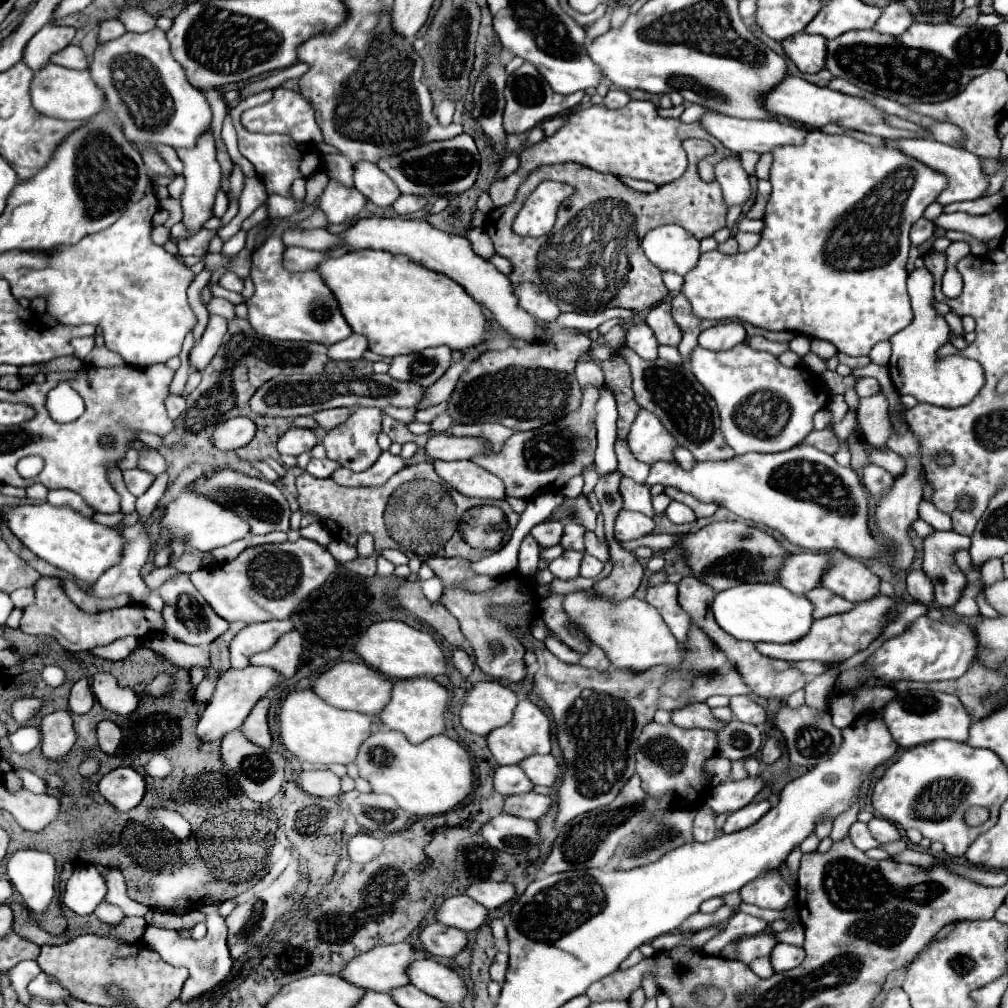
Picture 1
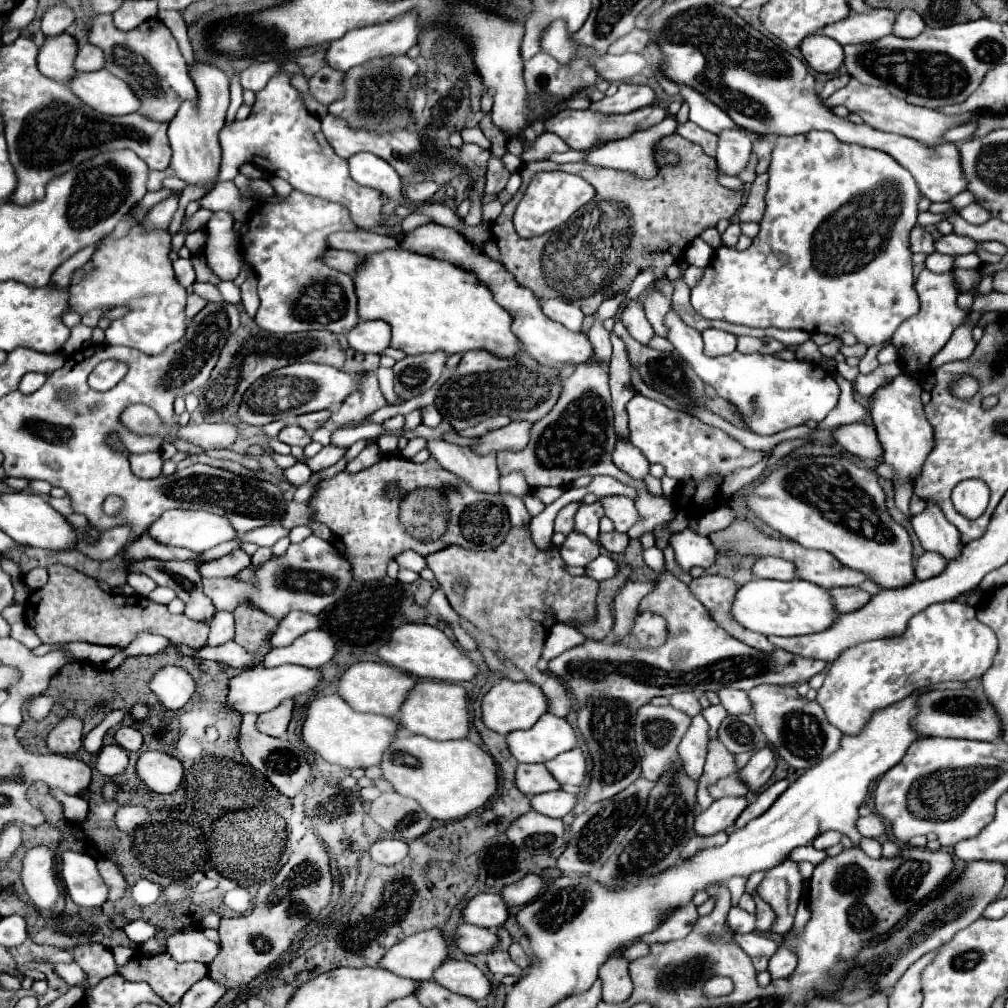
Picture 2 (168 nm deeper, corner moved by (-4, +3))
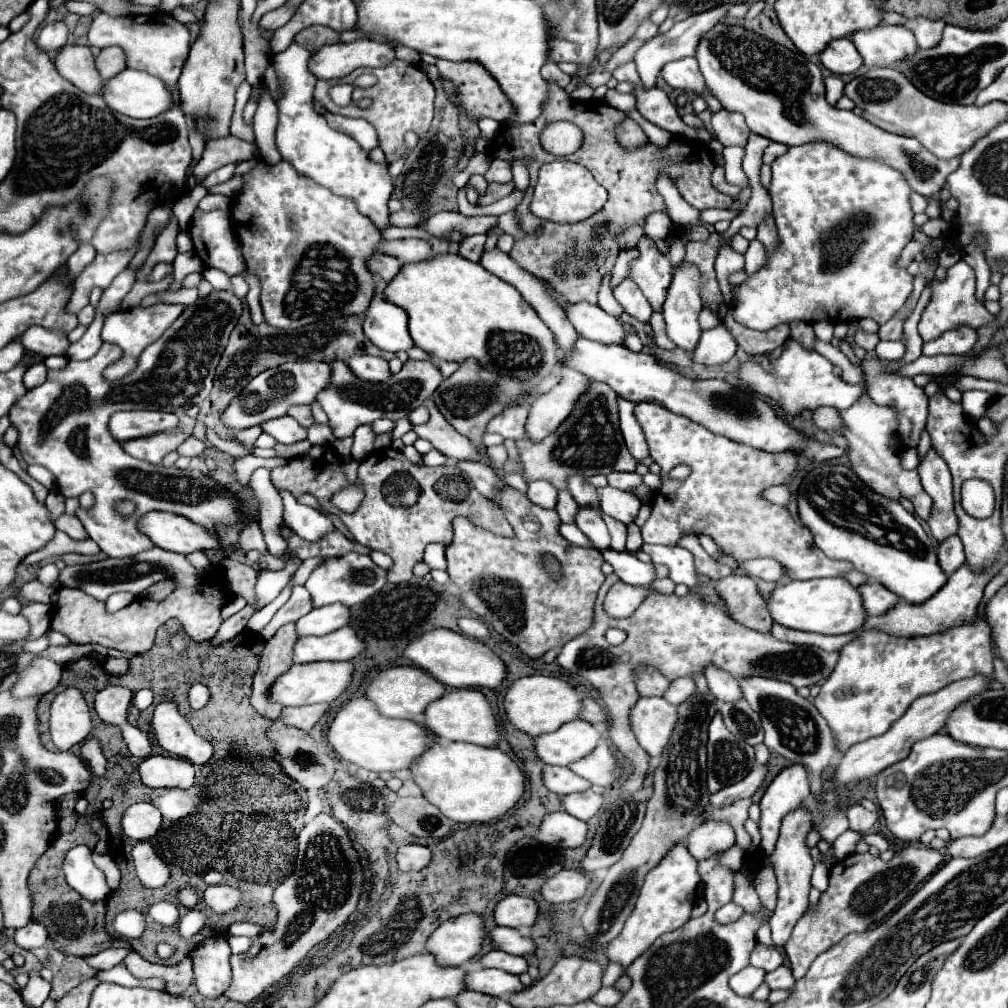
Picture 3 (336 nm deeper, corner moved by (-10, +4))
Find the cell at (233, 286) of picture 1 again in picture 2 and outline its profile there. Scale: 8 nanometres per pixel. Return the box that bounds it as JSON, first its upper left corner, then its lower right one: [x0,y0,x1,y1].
[204,210,242,280]

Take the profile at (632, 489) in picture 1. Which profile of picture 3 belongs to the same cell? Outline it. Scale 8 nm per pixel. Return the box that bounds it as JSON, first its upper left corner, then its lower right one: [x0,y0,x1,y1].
[616,397,648,461]

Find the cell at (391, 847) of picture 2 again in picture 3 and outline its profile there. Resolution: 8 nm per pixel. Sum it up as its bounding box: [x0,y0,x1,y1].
[396,843,432,871]

